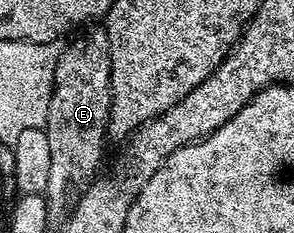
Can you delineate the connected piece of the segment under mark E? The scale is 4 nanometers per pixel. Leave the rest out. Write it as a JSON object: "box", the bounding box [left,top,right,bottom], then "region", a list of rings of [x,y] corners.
{"box":[44,25,111,217],"region":[[[93,25],[74,35],[77,36],[57,56],[51,105],[47,105],[44,126],[51,149],[51,170],[44,196],[53,217],[66,214],[69,183],[84,184],[98,174],[97,166],[105,155],[105,139],[109,129],[111,61],[107,33],[104,26]]]}

